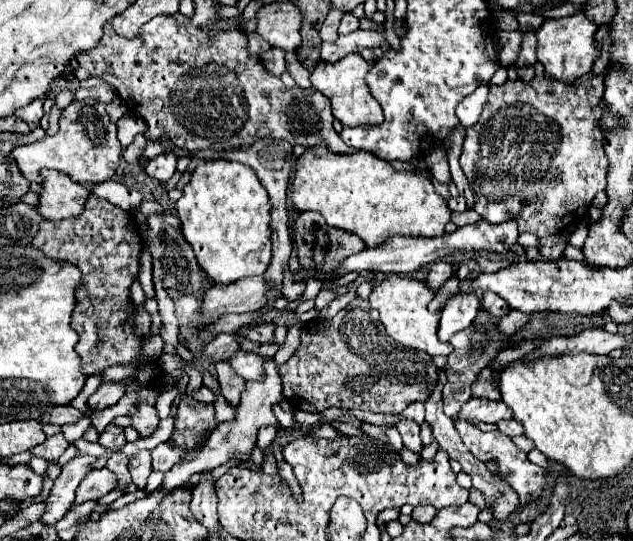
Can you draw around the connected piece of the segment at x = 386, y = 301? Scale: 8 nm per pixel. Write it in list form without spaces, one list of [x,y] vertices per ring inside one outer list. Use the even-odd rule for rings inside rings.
[[[389,275],[385,281],[375,285],[369,297],[369,303],[373,309],[379,311],[381,321],[385,323],[385,329],[389,331],[389,335],[401,345],[421,349],[429,355],[449,355],[453,351],[453,345],[443,343],[437,337],[441,315],[431,313],[427,307],[433,301],[433,297],[435,297],[435,291],[429,291],[429,287],[425,287],[423,281],[407,277],[407,275]]]

